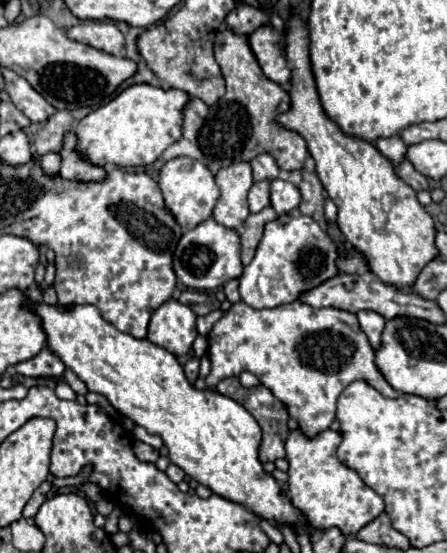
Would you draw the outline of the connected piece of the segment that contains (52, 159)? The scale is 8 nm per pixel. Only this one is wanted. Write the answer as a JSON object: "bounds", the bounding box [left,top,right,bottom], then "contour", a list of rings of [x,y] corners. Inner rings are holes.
{"bounds":[40,153,60,177],"contour":[[[48,153],[48,155],[40,157],[40,165],[42,165],[44,173],[48,173],[48,175],[52,177],[52,175],[56,175],[58,169],[60,169],[60,155],[56,155],[56,153]]]}

